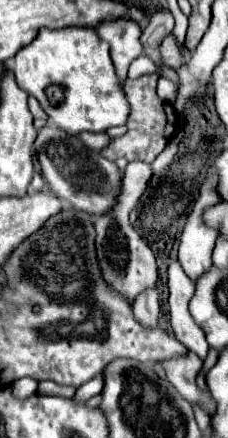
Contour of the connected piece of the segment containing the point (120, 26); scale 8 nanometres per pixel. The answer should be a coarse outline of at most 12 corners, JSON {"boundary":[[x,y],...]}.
{"boundary":[[132,19],[96,27],[110,43],[120,85],[132,59],[142,55],[140,27]]}

